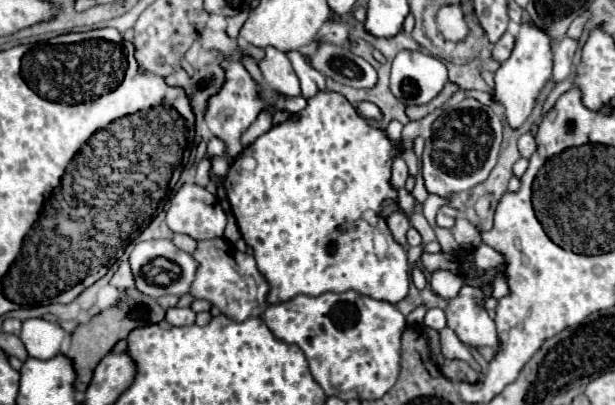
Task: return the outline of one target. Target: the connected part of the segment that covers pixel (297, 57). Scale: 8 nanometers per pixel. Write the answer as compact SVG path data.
M291 51L287 55L293 63L293 69L301 81L301 97L305 99L311 99L315 97L319 91L327 91L327 85L325 85L325 77L319 73L319 71L313 71L313 67L309 67L307 59L303 57L301 51Z

